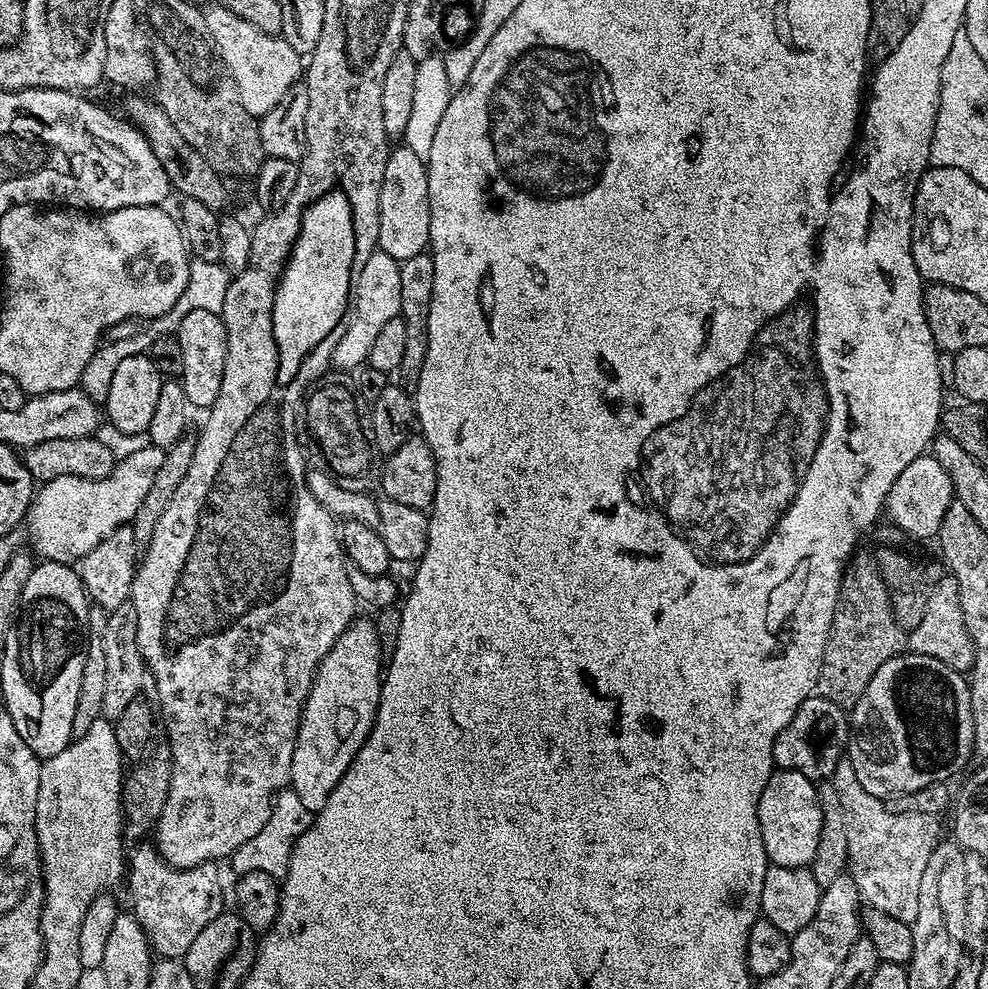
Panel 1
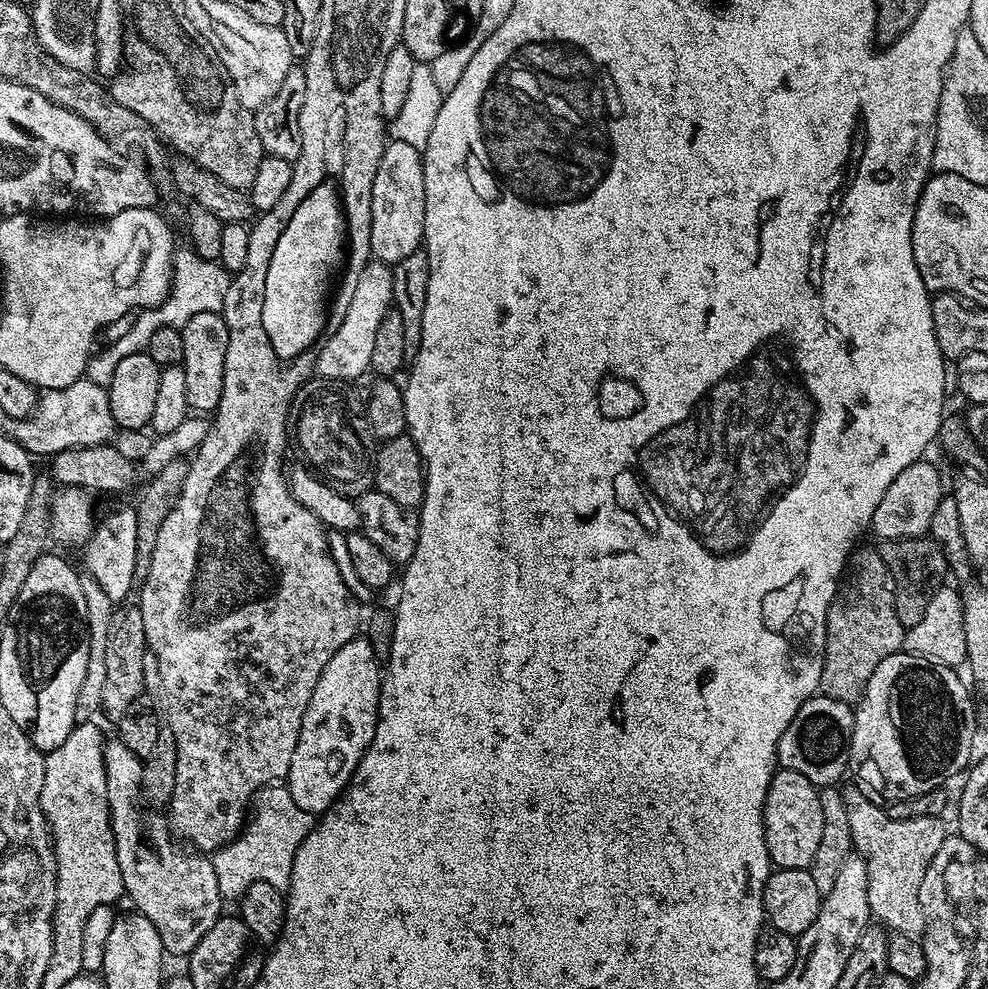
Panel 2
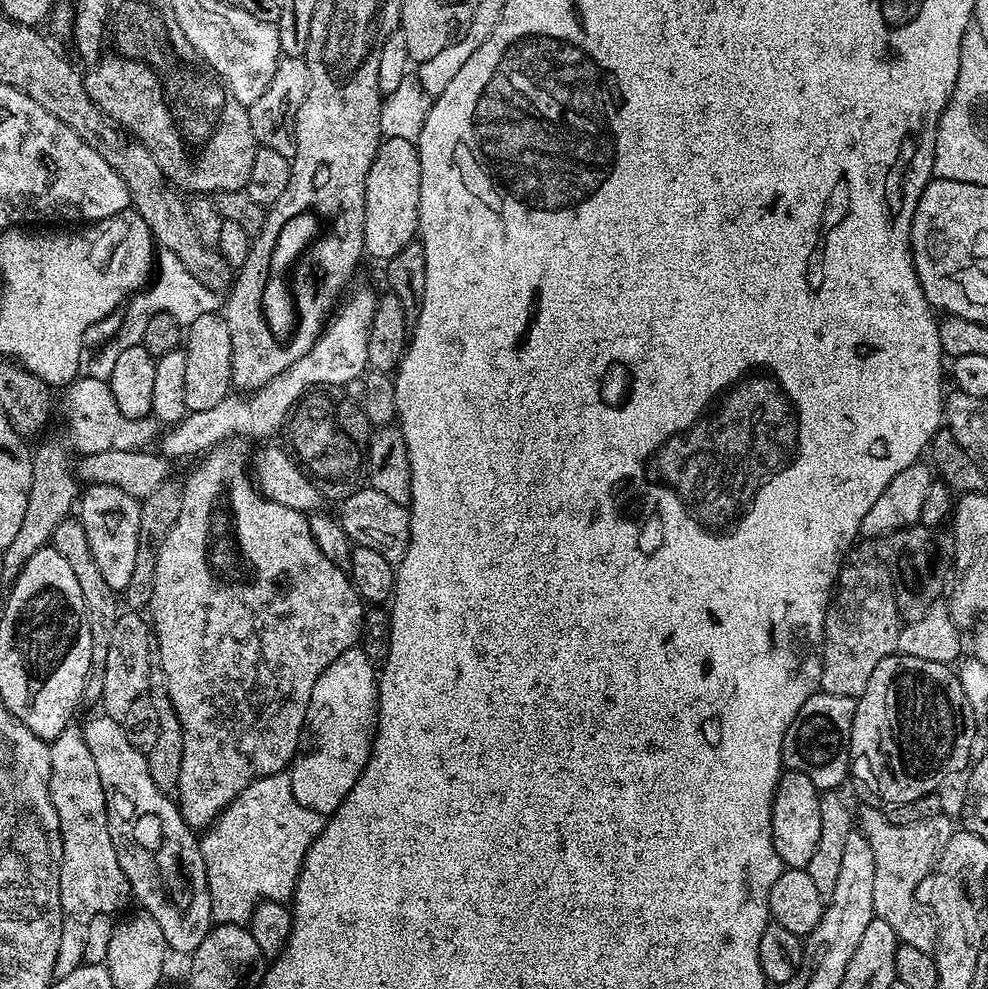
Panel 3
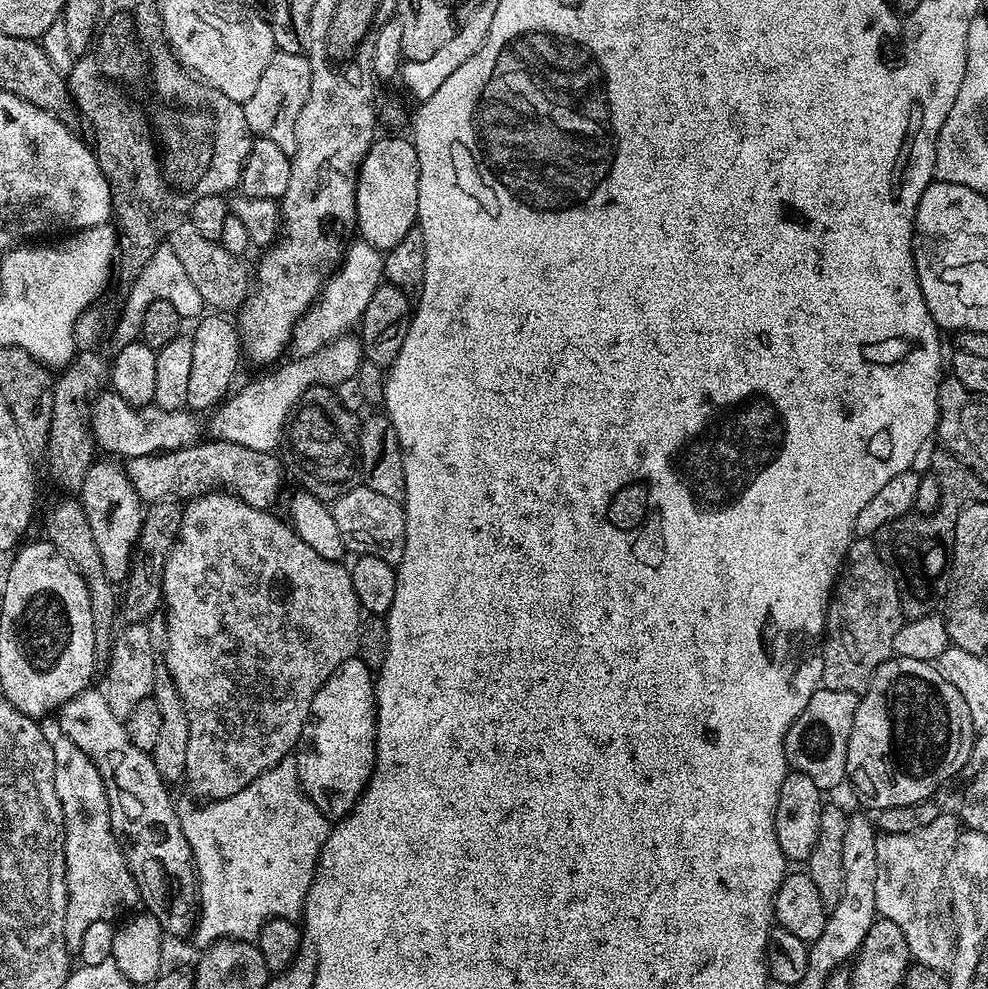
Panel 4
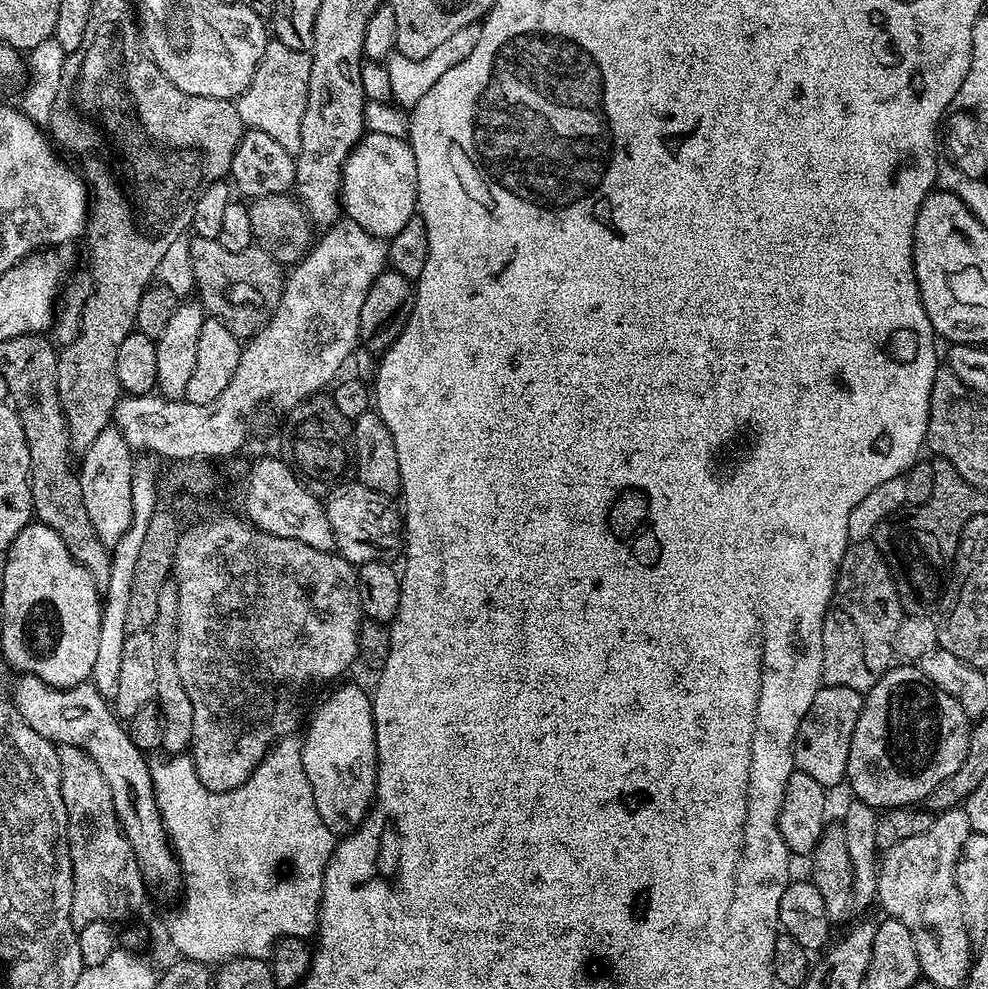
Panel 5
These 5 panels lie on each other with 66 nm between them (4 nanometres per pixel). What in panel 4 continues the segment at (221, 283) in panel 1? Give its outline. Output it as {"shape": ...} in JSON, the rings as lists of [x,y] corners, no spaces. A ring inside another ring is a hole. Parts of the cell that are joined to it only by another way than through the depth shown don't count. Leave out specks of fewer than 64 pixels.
{"shape":[[[161,242],[152,249],[152,256],[144,264],[143,268],[135,275],[136,280],[132,289],[128,292],[128,298],[124,302],[124,309],[120,312],[120,318],[116,322],[116,329],[112,332],[113,345],[116,348],[126,346],[130,342],[141,339],[142,320],[145,317],[146,308],[155,300],[168,300],[176,308],[182,318],[196,318],[205,311],[206,305],[202,294],[198,294],[194,282],[186,274],[182,262],[178,262],[178,254],[174,254],[171,243]]]}

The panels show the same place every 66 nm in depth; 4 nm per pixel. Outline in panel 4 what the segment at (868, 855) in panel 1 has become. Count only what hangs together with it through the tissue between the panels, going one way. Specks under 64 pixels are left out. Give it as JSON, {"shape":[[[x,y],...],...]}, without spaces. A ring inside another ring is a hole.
{"shape":[[[942,814],[917,832],[910,834],[890,834],[885,832],[877,835],[878,850],[878,882],[874,882],[874,902],[880,916],[890,918],[901,928],[906,937],[906,946],[910,950],[915,963],[944,972],[950,966],[956,949],[956,928],[952,924],[952,910],[942,889],[945,887],[944,871],[946,862],[954,850],[954,842],[960,836],[962,824],[955,815]]]}

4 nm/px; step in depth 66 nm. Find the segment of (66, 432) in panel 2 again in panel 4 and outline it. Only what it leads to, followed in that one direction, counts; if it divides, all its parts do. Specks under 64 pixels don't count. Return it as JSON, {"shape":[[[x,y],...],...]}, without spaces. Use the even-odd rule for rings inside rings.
{"shape":[[[104,390],[101,391],[100,395],[96,397],[93,403],[90,423],[91,423],[92,437],[95,440],[95,447],[97,449],[102,450],[102,448],[105,448],[105,450],[108,451],[105,453],[111,454],[113,457],[127,458],[130,456],[154,456],[156,455],[157,452],[173,452],[174,450],[178,450],[179,448],[187,447],[188,444],[197,443],[197,441],[201,439],[202,434],[200,434],[200,420],[196,416],[199,415],[197,415],[197,413],[192,410],[185,410],[183,408],[179,408],[178,410],[162,410],[160,407],[158,407],[157,404],[153,404],[153,403],[145,404],[143,408],[136,408],[130,402],[126,402],[124,399],[122,399],[117,392],[111,390]]]}

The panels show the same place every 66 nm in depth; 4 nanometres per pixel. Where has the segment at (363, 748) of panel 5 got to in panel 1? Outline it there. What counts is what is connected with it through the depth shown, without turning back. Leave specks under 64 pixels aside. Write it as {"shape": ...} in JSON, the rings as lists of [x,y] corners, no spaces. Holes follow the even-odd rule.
{"shape":[[[353,622],[347,630],[334,642],[334,646],[320,664],[320,669],[314,673],[312,689],[304,713],[300,715],[300,737],[296,740],[292,755],[292,782],[290,790],[302,798],[302,806],[318,810],[324,805],[324,800],[330,798],[332,785],[340,781],[340,776],[346,774],[348,761],[353,760],[356,752],[364,745],[364,737],[370,734],[376,708],[380,704],[380,685],[382,683],[382,659],[378,634],[373,625]]]}

